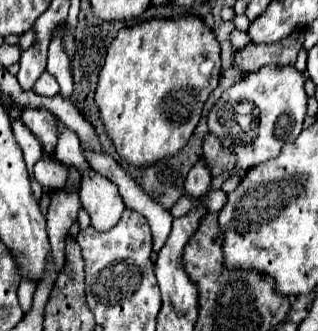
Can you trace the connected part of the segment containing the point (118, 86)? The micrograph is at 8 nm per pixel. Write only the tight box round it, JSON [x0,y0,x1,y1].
[94,16,220,168]

